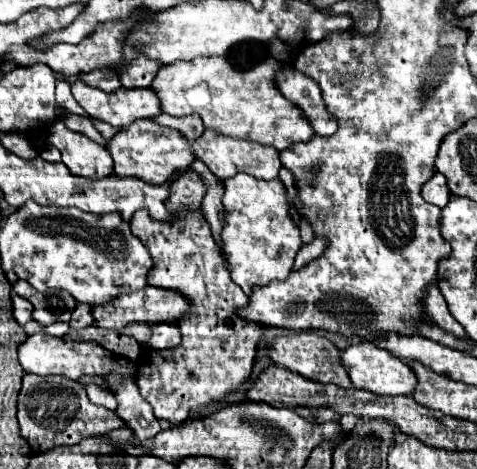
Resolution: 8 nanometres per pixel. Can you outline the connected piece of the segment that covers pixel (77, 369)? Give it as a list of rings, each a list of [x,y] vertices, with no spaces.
[[[41,331],[41,333],[27,337],[27,341],[19,345],[19,361],[25,369],[25,373],[35,373],[35,375],[65,375],[75,381],[79,381],[85,375],[103,377],[109,391],[117,399],[117,415],[125,421],[125,425],[129,429],[133,429],[135,439],[147,441],[161,431],[159,421],[155,419],[155,415],[151,411],[151,405],[139,393],[137,361],[133,361],[133,359],[115,355],[93,341],[65,341],[65,339],[57,339],[57,337],[47,335],[45,331]]]

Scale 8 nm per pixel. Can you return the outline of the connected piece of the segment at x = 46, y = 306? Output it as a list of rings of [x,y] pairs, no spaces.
[[[17,281],[13,285],[13,291],[27,299],[35,311],[33,311],[33,319],[39,321],[41,325],[49,325],[55,321],[69,321],[71,319],[71,311],[75,309],[77,301],[67,293],[67,291],[35,291],[27,281]]]

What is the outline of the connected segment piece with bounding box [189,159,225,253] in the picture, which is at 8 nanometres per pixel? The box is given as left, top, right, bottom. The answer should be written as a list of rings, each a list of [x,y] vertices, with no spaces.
[[[195,159],[189,169],[199,173],[201,179],[203,179],[203,185],[207,189],[205,197],[203,197],[203,215],[205,215],[209,227],[211,227],[211,233],[215,237],[215,243],[219,245],[219,251],[223,253],[223,243],[221,243],[221,231],[223,231],[223,221],[225,221],[225,207],[221,203],[221,197],[223,197],[223,191],[225,191],[223,181],[217,179],[209,171],[209,167],[199,159]]]

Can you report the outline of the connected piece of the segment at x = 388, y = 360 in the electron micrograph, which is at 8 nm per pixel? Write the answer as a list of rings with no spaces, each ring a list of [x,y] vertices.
[[[361,341],[349,345],[345,351],[341,351],[341,361],[347,367],[355,389],[365,389],[375,395],[409,395],[415,389],[415,373],[411,371],[411,367],[399,357],[393,357],[391,353],[375,347],[373,343]]]

